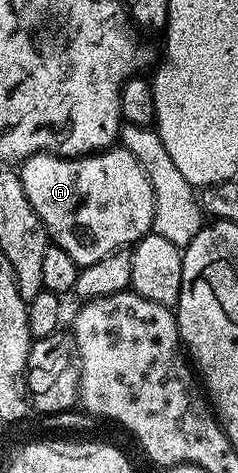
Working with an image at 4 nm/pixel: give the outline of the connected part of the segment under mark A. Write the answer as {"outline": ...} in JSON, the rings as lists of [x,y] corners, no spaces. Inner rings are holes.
{"outline":[[[110,147],[88,155],[56,157],[53,153],[56,152],[42,151],[28,158],[19,169],[21,181],[38,219],[51,234],[52,240],[60,245],[78,247],[84,266],[103,259],[117,249],[132,246],[152,230],[156,195],[147,173],[131,151],[122,147]]]}

